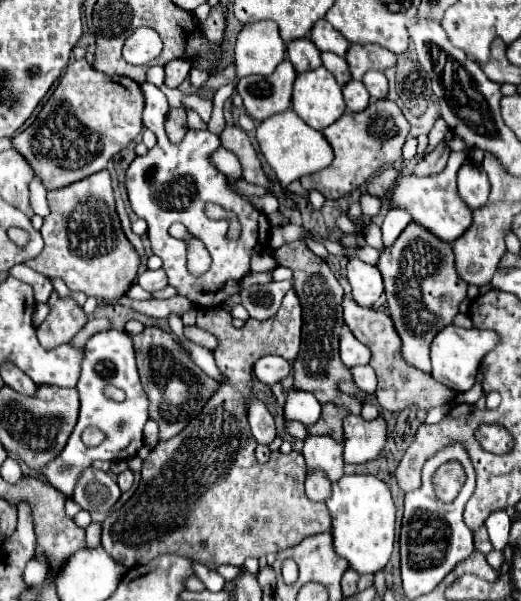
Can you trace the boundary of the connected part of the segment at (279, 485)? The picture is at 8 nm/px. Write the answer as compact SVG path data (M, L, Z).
M291 288L284 296L281 306L273 318L269 320L253 320L249 318L245 322L245 326L241 330L235 330L233 324L231 324L231 316L221 308L197 308L197 326L211 334L215 334L219 338L219 348L213 352L215 356L215 362L219 366L219 370L227 376L227 382L219 386L219 390L215 392L215 396L207 402L207 406L201 410L201 414L197 418L193 418L185 430L181 430L181 434L177 434L175 438L171 440L165 440L161 442L157 448L151 450L151 454L147 456L147 460L143 462L143 470L141 470L141 482L137 486L137 490L133 492L133 496L115 512L111 512L105 522L103 522L103 534L101 534L101 546L113 556L113 560L117 562L123 562L125 566L137 566L137 564L145 564L145 562L151 562L153 558L157 558L159 554L177 554L177 556L183 556L183 558L189 558L189 560L197 560L197 562L203 562L207 568L215 568L215 566L221 566L221 564L233 564L233 566L241 566L245 562L245 558L261 558L261 556L267 556L269 552L279 552L283 548L291 548L291 546L297 546L303 538L307 536L313 536L313 534L321 534L321 532L327 532L331 530L331 514L327 510L325 504L317 504L317 502L311 502L305 492L303 492L303 482L305 482L305 458L299 454L299 452L289 452L289 454L283 454L279 450L273 452L273 456L269 458L269 462L261 464L257 462L255 458L255 438L253 434L249 432L249 424L247 424L247 416L245 416L245 400L247 398L253 398L251 394L251 368L253 368L253 362L261 356L267 356L267 354L277 354L277 356L283 356L287 358L289 362L293 362L297 358L297 352L299 352L299 344L301 344L301 329L303 324L302 307L299 298Z

